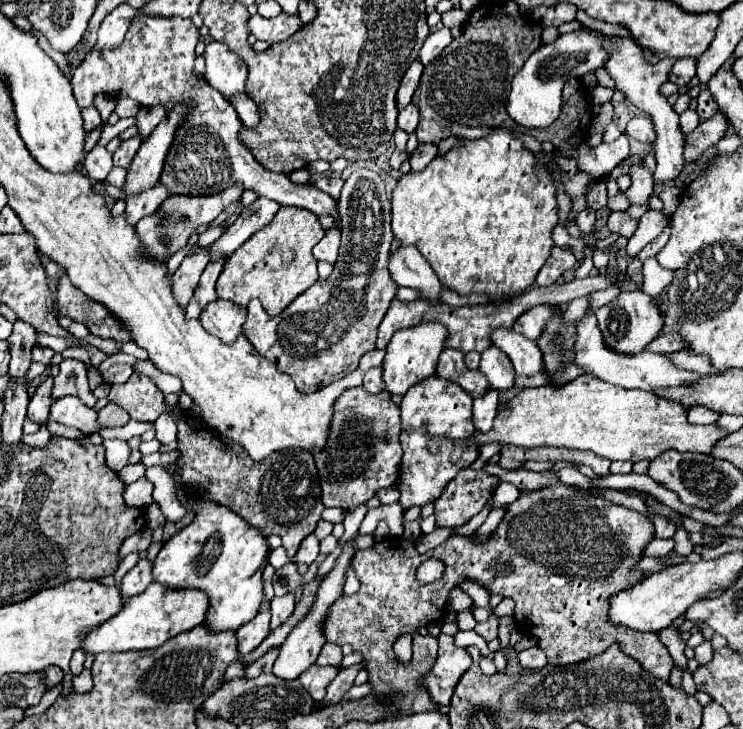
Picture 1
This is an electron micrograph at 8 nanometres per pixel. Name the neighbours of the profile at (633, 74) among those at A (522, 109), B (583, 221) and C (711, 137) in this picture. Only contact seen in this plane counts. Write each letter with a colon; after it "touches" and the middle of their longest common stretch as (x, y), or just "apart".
A: touches (606, 50)
B: apart
C: touches (683, 150)

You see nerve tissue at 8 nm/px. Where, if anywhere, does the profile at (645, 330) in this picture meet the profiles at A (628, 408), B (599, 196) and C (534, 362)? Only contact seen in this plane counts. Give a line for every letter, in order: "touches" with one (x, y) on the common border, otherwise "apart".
A: apart
B: apart
C: apart

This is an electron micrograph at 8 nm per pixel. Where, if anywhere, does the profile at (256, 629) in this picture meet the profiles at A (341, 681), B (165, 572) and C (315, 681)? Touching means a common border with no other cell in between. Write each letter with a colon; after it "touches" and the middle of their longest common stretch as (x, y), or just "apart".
A: apart
B: touches (247, 622)
C: apart

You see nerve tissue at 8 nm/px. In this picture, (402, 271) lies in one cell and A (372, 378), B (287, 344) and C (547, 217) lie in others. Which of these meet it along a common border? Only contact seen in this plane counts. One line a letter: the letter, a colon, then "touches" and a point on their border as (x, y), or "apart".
A: apart
B: touches (389, 271)
C: touches (426, 260)

